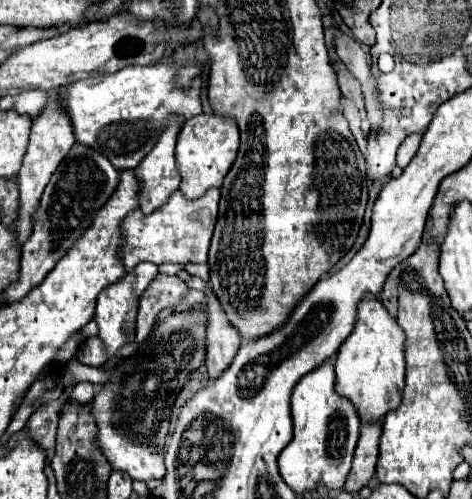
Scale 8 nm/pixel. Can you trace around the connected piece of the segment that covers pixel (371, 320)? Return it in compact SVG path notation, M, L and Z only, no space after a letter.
M364 299L358 309L358 321L352 335L342 343L334 361L336 391L340 397L350 397L356 405L360 421L382 421L402 401L404 391L404 341L406 335L388 315L378 299Z

